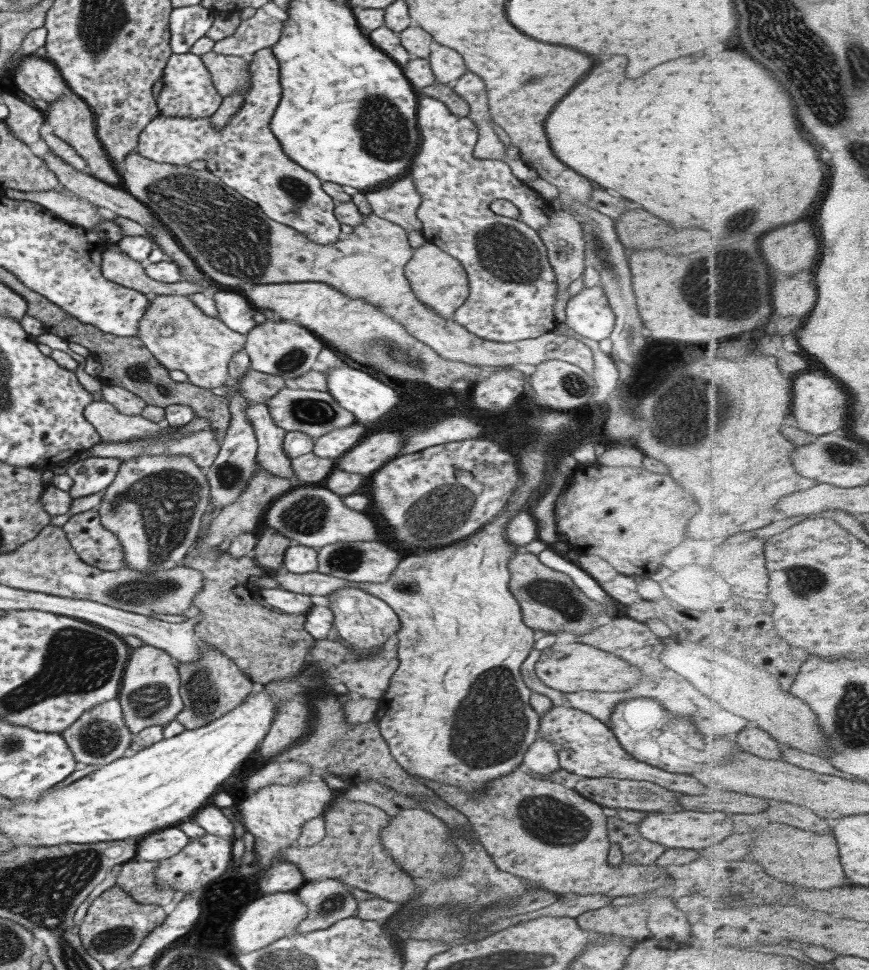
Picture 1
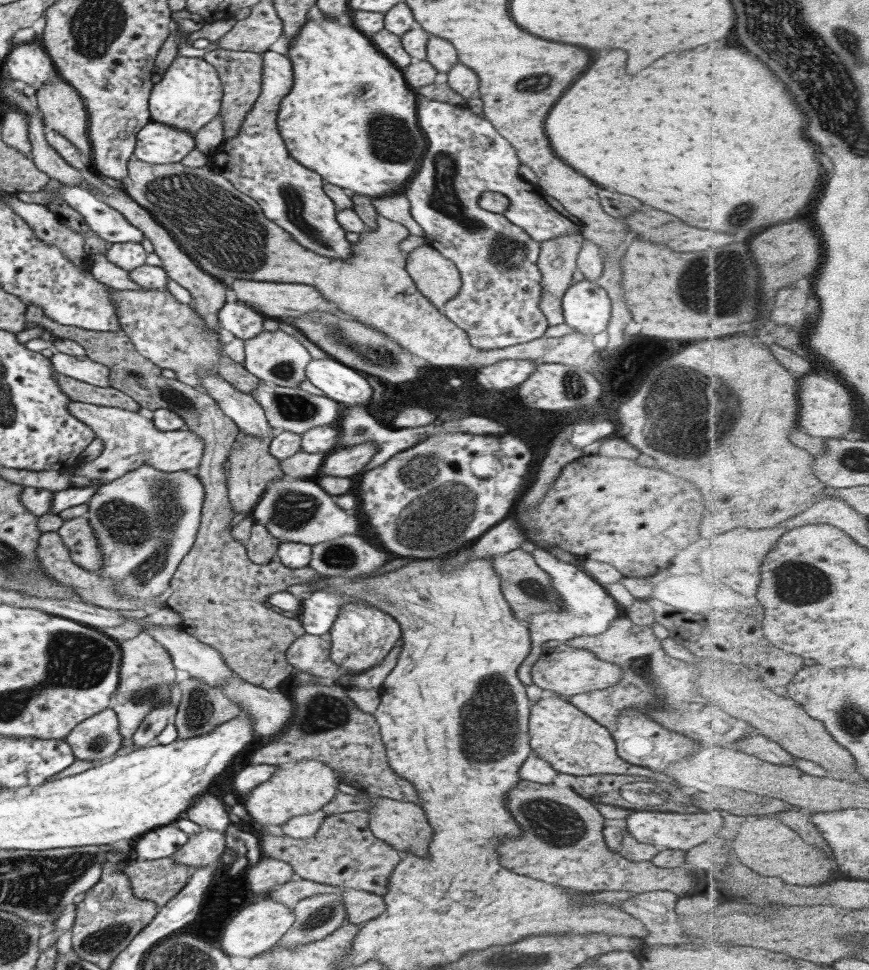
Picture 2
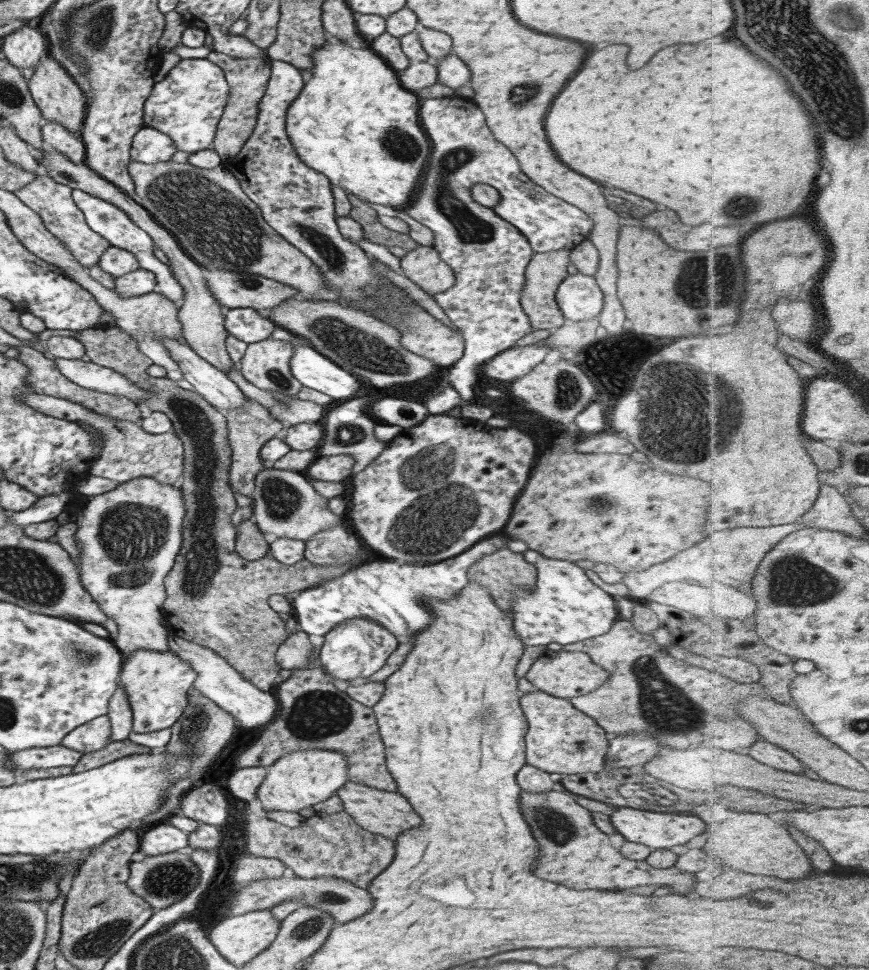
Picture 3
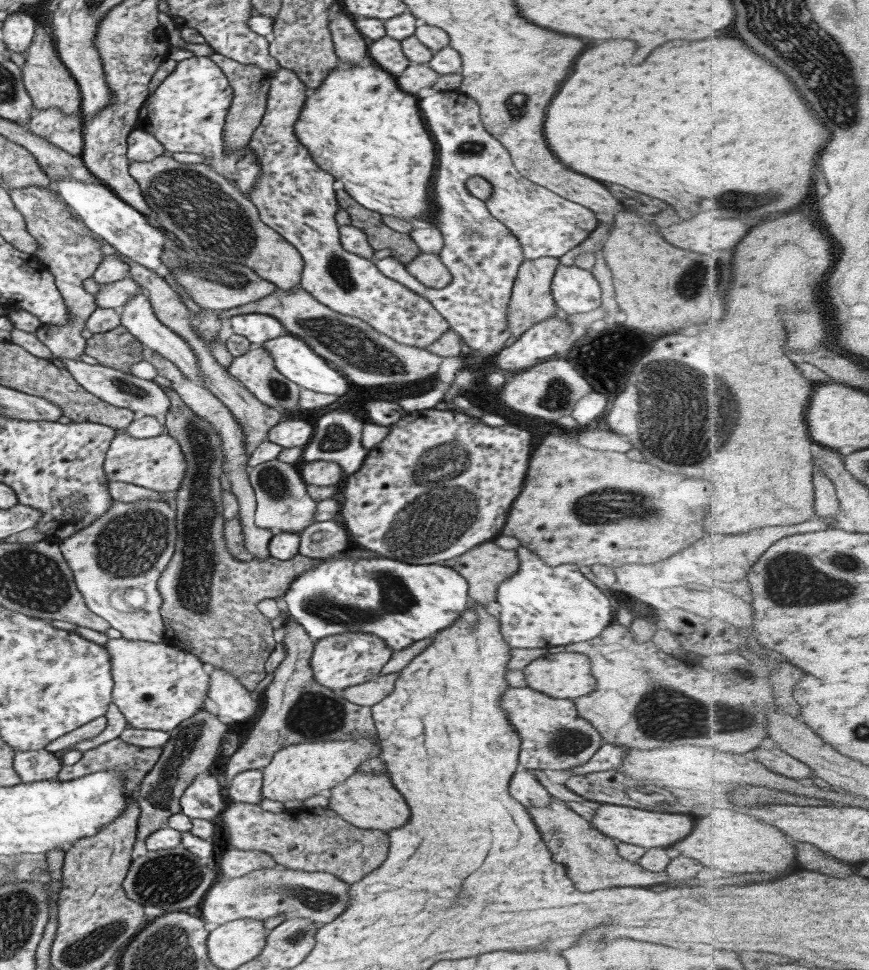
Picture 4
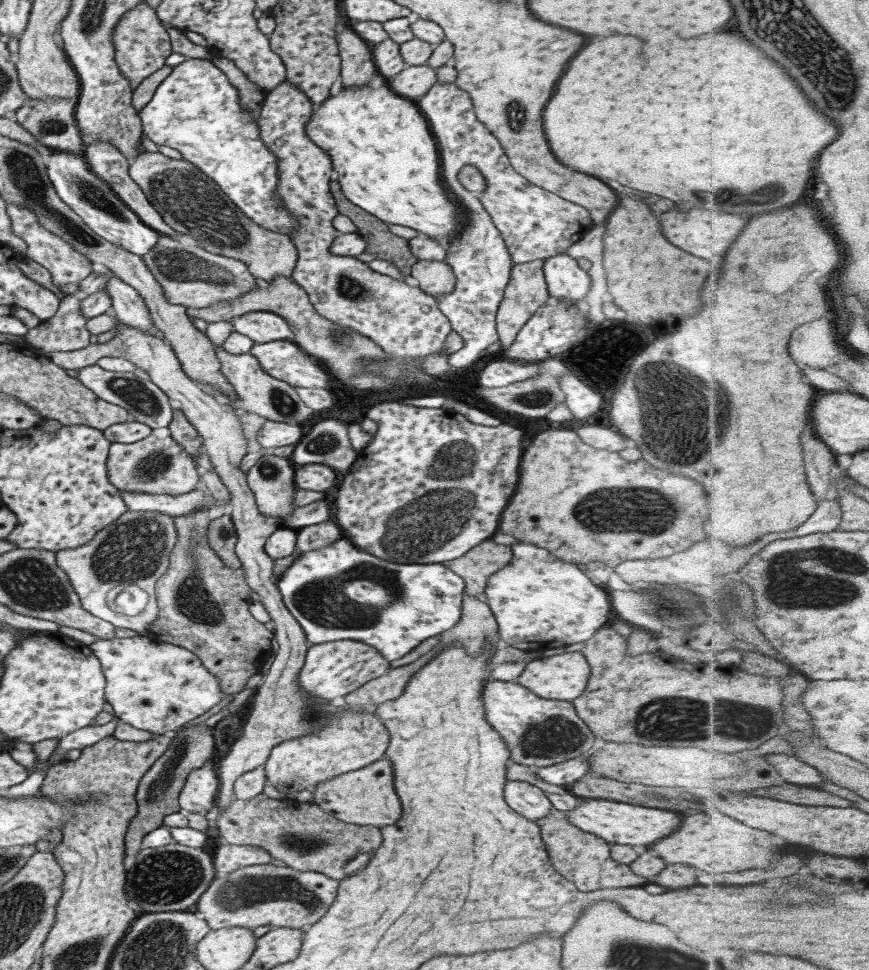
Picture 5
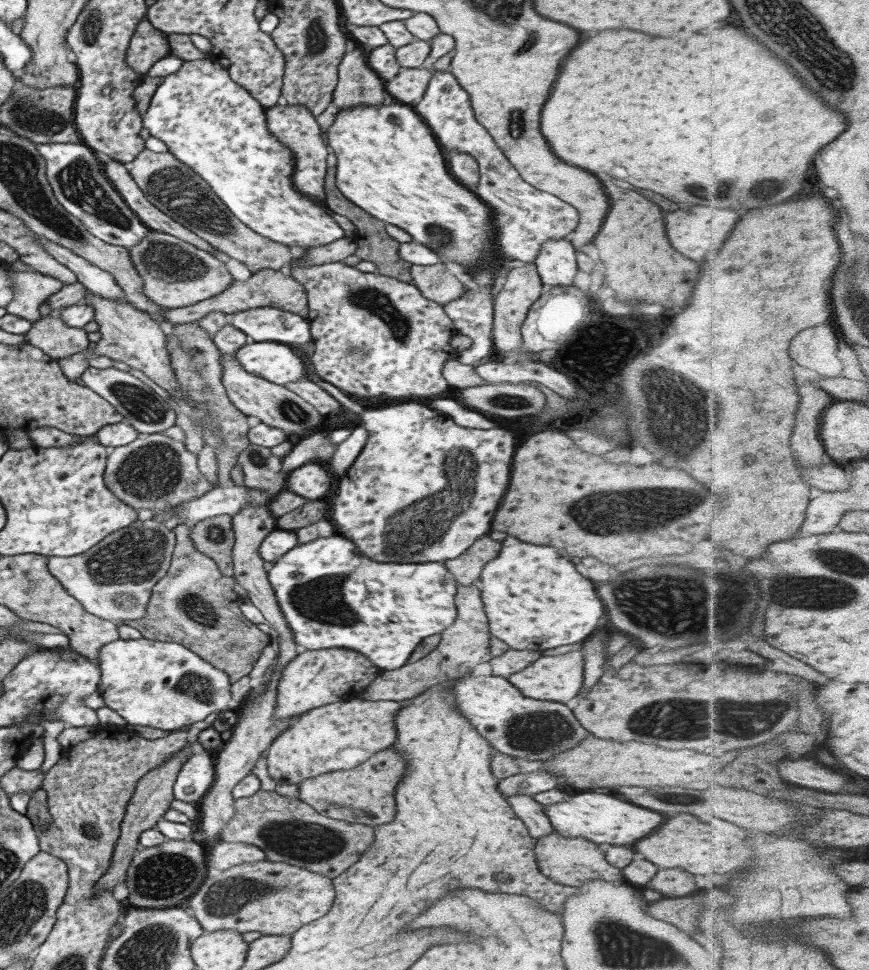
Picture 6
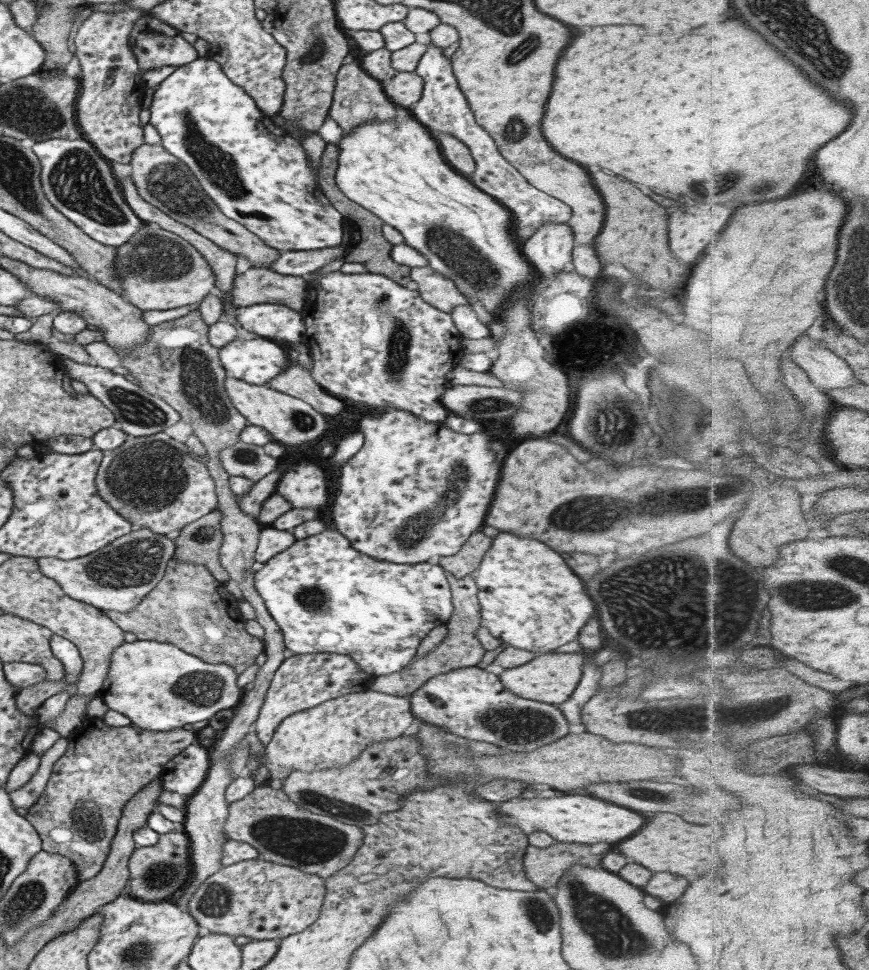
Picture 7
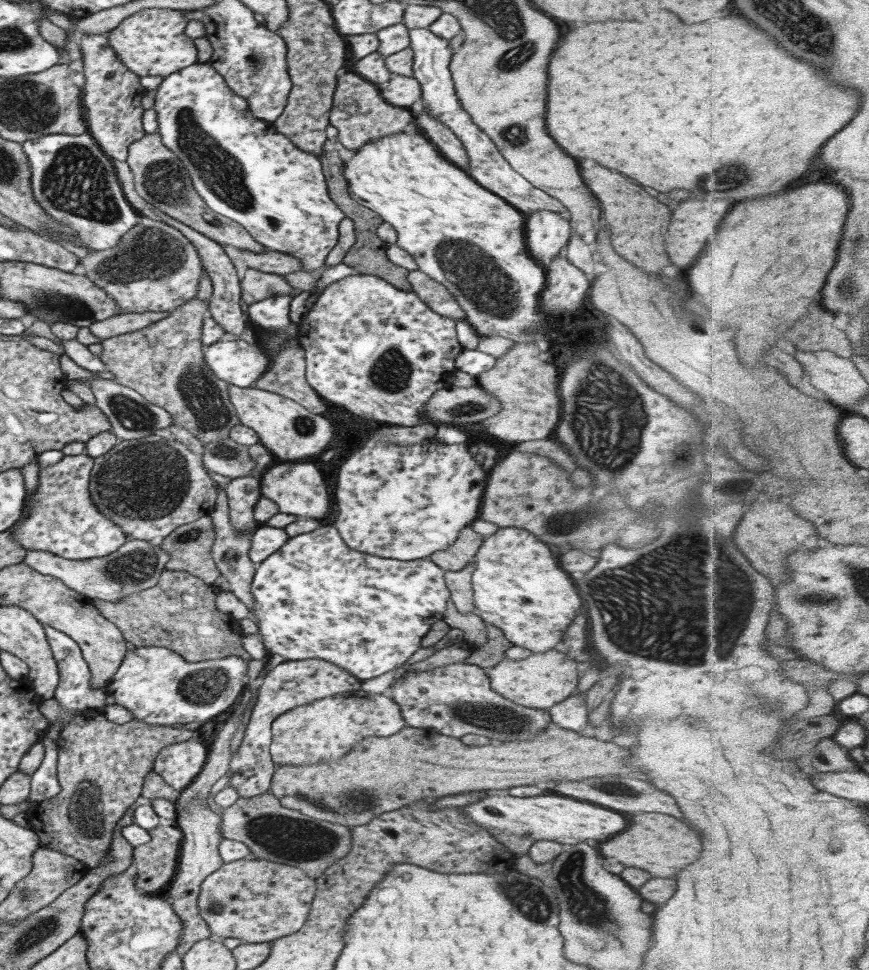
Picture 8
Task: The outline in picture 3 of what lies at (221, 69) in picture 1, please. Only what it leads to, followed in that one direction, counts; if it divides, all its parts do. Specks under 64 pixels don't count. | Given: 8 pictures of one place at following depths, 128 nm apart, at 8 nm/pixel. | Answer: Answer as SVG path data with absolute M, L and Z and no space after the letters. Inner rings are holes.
M214 50L207 56L207 59L217 64L224 71L230 90L222 118L217 124L212 148L220 156L223 164L224 160L237 156L252 136L253 128L258 120L258 112L260 112L258 111L260 99L264 97L271 76L271 65L269 60L264 57L241 59Z

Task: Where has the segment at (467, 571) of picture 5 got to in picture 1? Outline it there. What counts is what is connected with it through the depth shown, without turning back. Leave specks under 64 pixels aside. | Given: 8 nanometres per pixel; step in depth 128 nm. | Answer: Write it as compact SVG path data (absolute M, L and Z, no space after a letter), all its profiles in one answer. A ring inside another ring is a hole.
M527 550L517 552L508 561L508 572L510 572L508 588L518 605L521 605L524 625L534 631L556 634L567 632L577 636L590 635L596 628L595 617L605 612L603 605L596 604L594 600L584 596L572 579L544 566L536 554Z

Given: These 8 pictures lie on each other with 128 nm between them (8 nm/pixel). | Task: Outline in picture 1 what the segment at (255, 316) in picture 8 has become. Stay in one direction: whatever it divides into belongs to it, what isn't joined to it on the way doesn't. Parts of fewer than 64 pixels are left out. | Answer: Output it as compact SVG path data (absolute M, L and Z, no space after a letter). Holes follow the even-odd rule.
M240 290L212 291L210 294L221 314L219 319L222 319L228 328L247 335L256 326L256 321L253 319L254 306Z

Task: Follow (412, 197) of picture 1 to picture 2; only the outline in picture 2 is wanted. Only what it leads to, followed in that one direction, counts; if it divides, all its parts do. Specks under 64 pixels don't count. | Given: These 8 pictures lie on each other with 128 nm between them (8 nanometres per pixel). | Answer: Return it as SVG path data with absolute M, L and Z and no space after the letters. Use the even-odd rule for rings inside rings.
M405 192L396 195L385 196L371 199L375 212L380 217L392 220L393 222L404 225L410 234L416 236L426 236L423 227L418 225L410 214L410 201Z

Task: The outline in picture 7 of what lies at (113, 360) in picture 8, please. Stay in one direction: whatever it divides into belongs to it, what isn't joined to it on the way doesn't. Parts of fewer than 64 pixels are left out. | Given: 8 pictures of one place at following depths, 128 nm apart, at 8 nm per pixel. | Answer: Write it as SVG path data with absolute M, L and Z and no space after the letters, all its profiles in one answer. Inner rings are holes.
M199 309L193 310L182 318L169 320L156 326L150 326L150 336L145 344L129 348L122 353L117 352L121 366L130 370L129 378L148 391L151 395L159 396L174 410L179 412L181 419L191 425L194 434L205 446L209 460L207 469L210 476L215 480L218 504L216 510L222 514L221 531L223 543L220 547L220 564L230 579L238 583L242 592L242 599L254 607L256 611L256 622L258 622L266 634L265 644L266 662L256 673L252 684L244 691L243 698L234 711L233 718L224 729L224 735L218 735L213 743L211 766L216 761L221 761L232 747L236 747L246 734L251 734L252 727L258 718L260 709L264 705L264 699L271 685L271 680L278 667L286 660L284 638L278 628L278 624L272 620L264 600L259 596L254 587L255 572L255 550L259 541L262 526L251 514L244 514L237 503L235 494L229 483L229 474L220 462L220 451L223 448L234 446L239 441L240 433L247 427L247 418L242 416L232 404L225 389L226 370L218 358L219 349L212 346L209 341L209 326L201 317Z

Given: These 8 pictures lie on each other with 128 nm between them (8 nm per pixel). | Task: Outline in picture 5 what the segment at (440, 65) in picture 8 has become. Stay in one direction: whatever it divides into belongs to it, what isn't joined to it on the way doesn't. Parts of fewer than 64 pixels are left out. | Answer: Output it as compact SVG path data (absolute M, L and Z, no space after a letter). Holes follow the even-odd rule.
M438 84L428 90L428 93L416 100L416 106L427 120L431 133L440 150L442 160L442 176L444 182L450 184L448 189L455 196L457 203L464 211L464 225L461 231L447 244L445 263L455 274L455 289L447 295L435 297L442 314L450 321L451 330L457 332L464 339L464 346L448 356L450 366L468 368L484 356L484 350L498 342L496 330L496 315L499 304L502 302L505 288L511 277L514 264L527 263L533 260L545 260L551 256L567 251L583 234L590 232L594 227L592 220L584 206L560 198L553 192L544 190L512 168L508 156L489 128L477 120L475 106L472 99L463 89L458 89L456 84ZM471 164L478 168L487 182L484 192L475 194L466 190L459 181L458 173L464 166Z

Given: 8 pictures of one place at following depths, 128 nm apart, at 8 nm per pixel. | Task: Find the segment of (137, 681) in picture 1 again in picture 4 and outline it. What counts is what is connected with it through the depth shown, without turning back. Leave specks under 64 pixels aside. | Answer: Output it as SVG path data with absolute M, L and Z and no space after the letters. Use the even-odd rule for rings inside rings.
M138 499L134 502L111 502L109 511L96 519L87 527L76 531L71 537L59 543L64 561L73 572L74 582L84 598L84 604L94 614L106 620L111 628L120 631L126 640L144 640L146 642L161 642L164 640L165 626L161 618L162 596L158 592L158 579L168 567L175 553L177 541L176 528L177 509L173 510L168 501L156 499ZM140 590L144 594L144 602L132 608L130 598L125 592ZM111 703L109 705L105 717L107 718L106 728L98 736L89 738L88 740L82 740L78 744L75 744L75 746L69 746L69 748L65 748L64 750L56 751L53 753L54 756L61 760L63 752L66 752L68 749L75 748L76 750L80 750L80 752L84 752L91 748L96 748L101 744L118 738L124 730L130 727L126 717L116 707L116 704Z

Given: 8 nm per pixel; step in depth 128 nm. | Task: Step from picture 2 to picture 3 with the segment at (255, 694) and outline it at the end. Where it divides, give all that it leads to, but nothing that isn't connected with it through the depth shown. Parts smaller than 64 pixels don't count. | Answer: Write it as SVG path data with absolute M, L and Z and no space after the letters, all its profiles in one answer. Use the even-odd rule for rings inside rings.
M170 634L167 639L169 650L173 650L182 660L188 662L196 672L193 682L194 691L201 693L214 704L218 704L221 709L229 712L241 722L244 731L264 727L273 721L279 710L273 691L259 690L253 682L246 680L231 664L228 664L224 656L216 654L211 648Z

